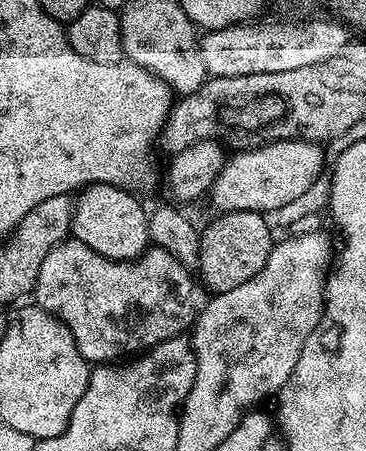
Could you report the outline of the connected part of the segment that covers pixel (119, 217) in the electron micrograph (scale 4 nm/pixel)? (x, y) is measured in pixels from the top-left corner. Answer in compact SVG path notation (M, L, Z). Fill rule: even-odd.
M91 184L81 189L70 223L73 239L109 260L129 262L138 259L150 244L148 212L142 209L138 200L141 199L135 193L114 184Z

